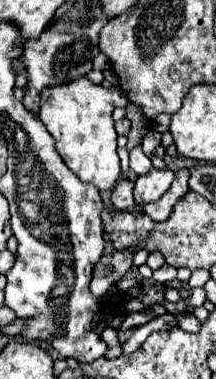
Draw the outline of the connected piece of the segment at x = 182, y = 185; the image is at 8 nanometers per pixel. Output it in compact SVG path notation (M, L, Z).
M187 170L177 172L177 176L175 176L173 184L171 184L171 192L177 194L177 196L183 196L183 194L189 190L189 188L187 188L187 180L189 180L189 176L185 176L185 174L189 174L189 172L187 172Z

